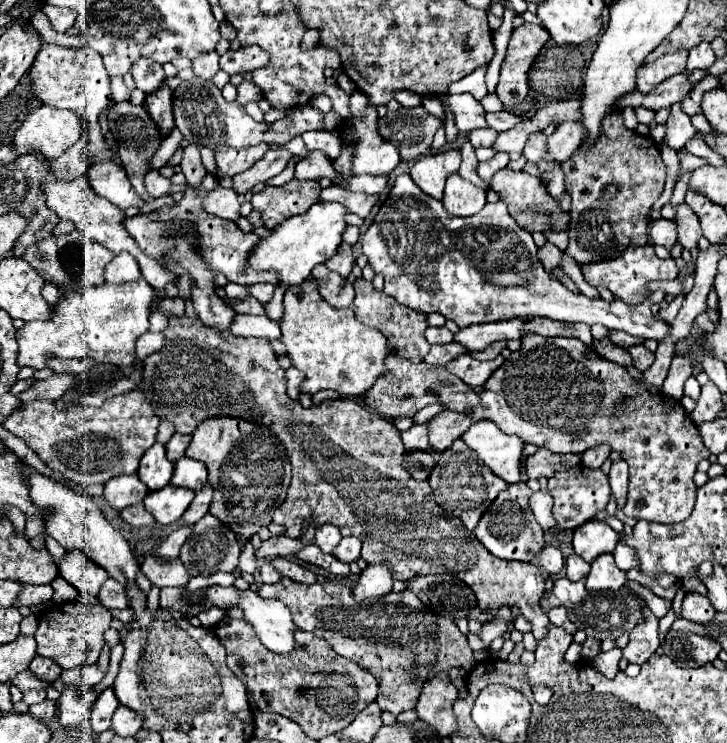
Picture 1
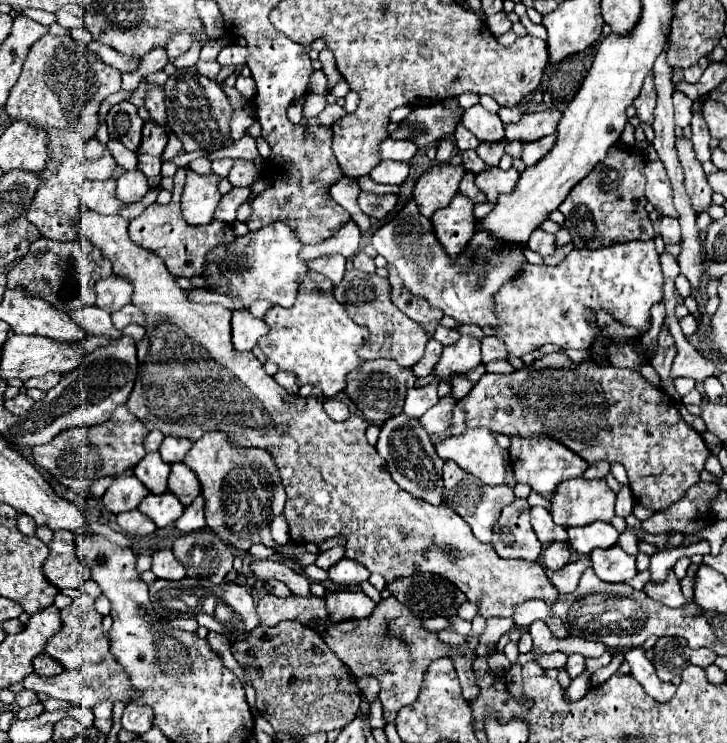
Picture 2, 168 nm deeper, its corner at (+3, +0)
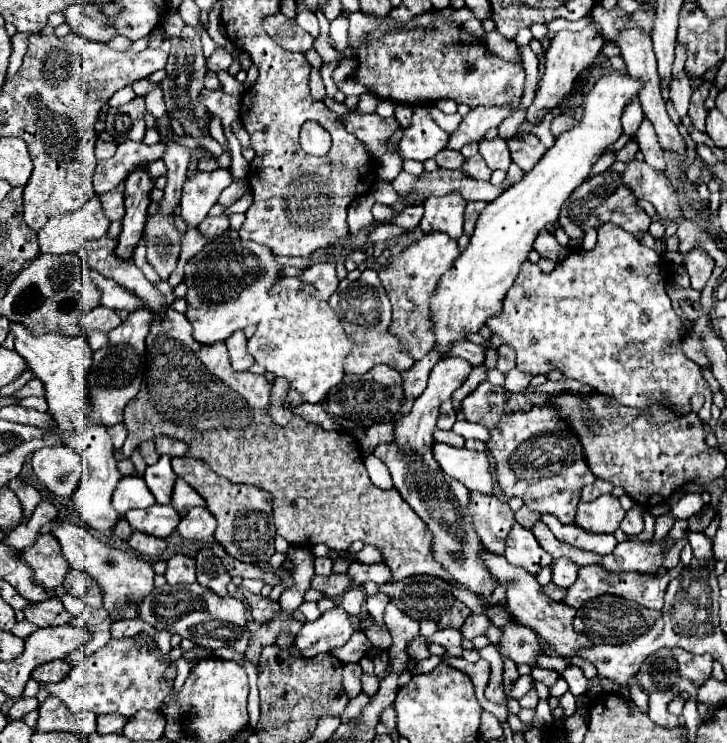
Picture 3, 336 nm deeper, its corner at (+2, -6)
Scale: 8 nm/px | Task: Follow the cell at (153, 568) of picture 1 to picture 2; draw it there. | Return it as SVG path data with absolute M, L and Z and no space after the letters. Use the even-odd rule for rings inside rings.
M162 548L152 554L152 572L164 580L180 580L186 576L186 568L174 558L172 550Z

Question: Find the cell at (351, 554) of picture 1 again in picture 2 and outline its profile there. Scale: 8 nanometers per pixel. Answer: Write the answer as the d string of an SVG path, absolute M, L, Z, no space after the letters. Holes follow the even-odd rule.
M334 546L334 548L318 554L316 566L322 568L322 570L328 570L328 568L332 568L332 566L334 566L338 560L342 560L342 558L344 558L344 548L342 548L342 546Z

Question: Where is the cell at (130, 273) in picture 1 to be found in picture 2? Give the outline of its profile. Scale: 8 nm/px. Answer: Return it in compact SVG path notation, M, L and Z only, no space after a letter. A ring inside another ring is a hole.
M110 276L106 280L96 282L96 306L114 314L118 312L122 306L130 304L132 298L132 284L126 280L120 280L116 276Z

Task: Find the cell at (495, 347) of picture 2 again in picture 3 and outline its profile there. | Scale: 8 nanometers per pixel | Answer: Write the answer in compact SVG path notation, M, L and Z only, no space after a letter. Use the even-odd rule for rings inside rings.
M499 346L497 348L497 370L507 374L513 368L513 350L509 350L509 346Z

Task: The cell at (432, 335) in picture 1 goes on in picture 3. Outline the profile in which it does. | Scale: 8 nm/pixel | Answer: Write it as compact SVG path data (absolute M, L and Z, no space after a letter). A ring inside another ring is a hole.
M457 340L457 342L453 342L451 348L449 348L449 354L461 356L461 358L469 360L473 366L483 364L483 358L485 358L483 346L477 346L477 344L469 342L469 340Z

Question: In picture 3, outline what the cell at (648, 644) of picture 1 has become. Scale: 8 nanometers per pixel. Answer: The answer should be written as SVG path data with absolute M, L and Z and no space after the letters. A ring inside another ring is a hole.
M651 692L649 694L649 718L661 726L679 726L677 716L667 710L667 704L675 696L671 692Z

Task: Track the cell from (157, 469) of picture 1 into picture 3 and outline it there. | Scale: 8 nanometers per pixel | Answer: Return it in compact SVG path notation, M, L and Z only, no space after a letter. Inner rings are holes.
M161 456L157 464L147 466L143 478L145 478L149 490L153 492L153 496L157 498L159 504L169 504L171 502L173 484L175 484L175 478L177 478L173 468L171 468L171 458Z

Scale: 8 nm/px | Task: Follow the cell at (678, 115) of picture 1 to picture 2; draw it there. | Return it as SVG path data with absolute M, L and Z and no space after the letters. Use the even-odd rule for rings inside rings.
M676 90L672 94L674 100L674 116L676 116L676 126L684 128L690 124L692 120L692 100L688 96L684 96L684 92Z

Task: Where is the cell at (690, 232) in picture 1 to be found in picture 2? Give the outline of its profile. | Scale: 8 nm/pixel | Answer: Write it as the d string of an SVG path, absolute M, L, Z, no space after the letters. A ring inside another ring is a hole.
M648 160L644 168L646 176L646 198L658 210L660 216L678 216L672 204L672 186L666 168L660 160Z

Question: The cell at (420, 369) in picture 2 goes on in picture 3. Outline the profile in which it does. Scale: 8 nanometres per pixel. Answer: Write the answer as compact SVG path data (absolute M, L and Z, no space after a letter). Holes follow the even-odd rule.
M431 350L425 358L417 360L417 362L411 366L411 370L401 372L405 398L417 398L417 396L423 394L423 390L425 390L425 386L427 386L429 372L431 372L431 368L439 362L439 358L441 358L441 352Z

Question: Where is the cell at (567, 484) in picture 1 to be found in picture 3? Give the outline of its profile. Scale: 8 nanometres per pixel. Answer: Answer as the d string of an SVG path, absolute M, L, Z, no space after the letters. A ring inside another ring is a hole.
M603 494L593 502L579 502L575 524L587 532L615 532L625 510L613 494Z

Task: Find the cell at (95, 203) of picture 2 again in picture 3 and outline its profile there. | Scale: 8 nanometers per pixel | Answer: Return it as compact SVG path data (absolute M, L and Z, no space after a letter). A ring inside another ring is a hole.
M95 194L79 210L51 218L51 222L41 232L37 232L39 248L47 254L75 252L79 240L101 238L109 224L111 220L105 216L101 198Z

